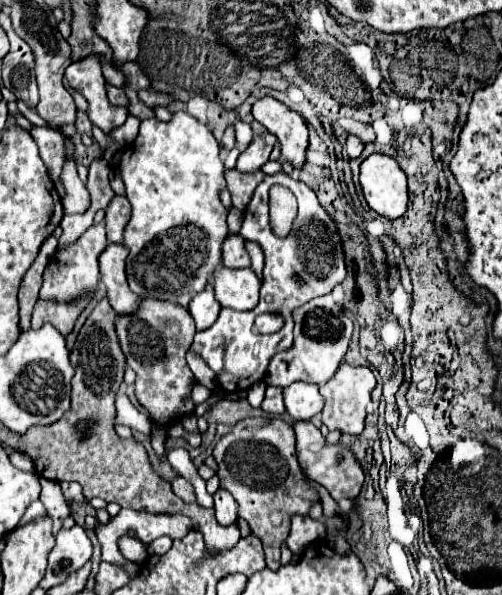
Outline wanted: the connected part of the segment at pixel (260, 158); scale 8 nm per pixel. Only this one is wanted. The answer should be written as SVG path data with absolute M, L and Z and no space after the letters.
M254 137L252 143L240 153L238 161L236 161L236 169L244 171L244 173L252 173L256 169L260 169L268 157L270 157L272 145L266 145L260 137Z

